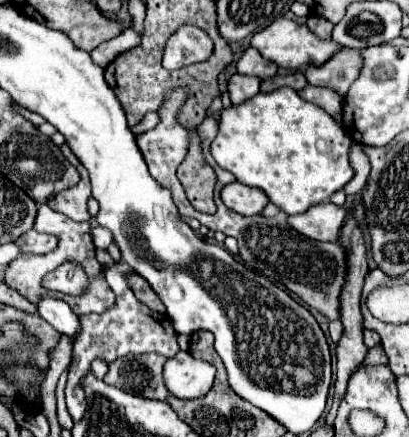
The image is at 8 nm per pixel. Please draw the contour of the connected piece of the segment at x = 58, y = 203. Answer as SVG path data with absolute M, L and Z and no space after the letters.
M67 144L59 146L59 150L61 150L61 154L79 170L81 182L73 188L55 194L47 204L49 204L49 208L53 208L53 210L57 210L57 212L61 212L61 214L65 214L65 216L69 216L69 218L75 220L75 222L87 222L87 220L89 220L87 200L89 200L89 196L91 196L91 186L89 186L87 170L85 170L85 168L81 166L81 162L71 154L71 150L69 150Z

